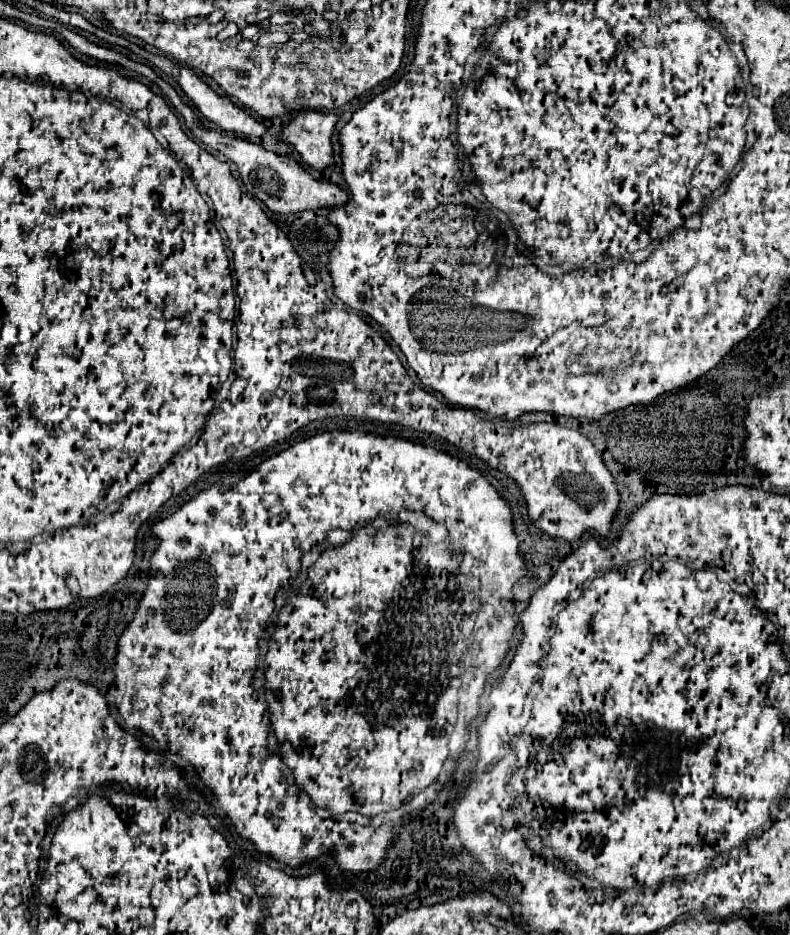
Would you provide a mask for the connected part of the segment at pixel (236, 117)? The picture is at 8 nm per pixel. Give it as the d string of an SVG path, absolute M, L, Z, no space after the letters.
M179 68L177 82L183 88L183 92L189 96L189 100L197 106L197 110L225 132L231 132L235 136L259 136L259 138L267 132L267 126L257 122L243 108L235 106L229 98L215 94L189 68Z

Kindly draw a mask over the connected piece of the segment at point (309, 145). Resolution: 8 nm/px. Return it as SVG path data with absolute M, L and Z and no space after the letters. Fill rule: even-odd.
M305 112L293 122L283 126L281 140L293 144L303 162L315 170L333 166L333 130L337 124L335 114Z

